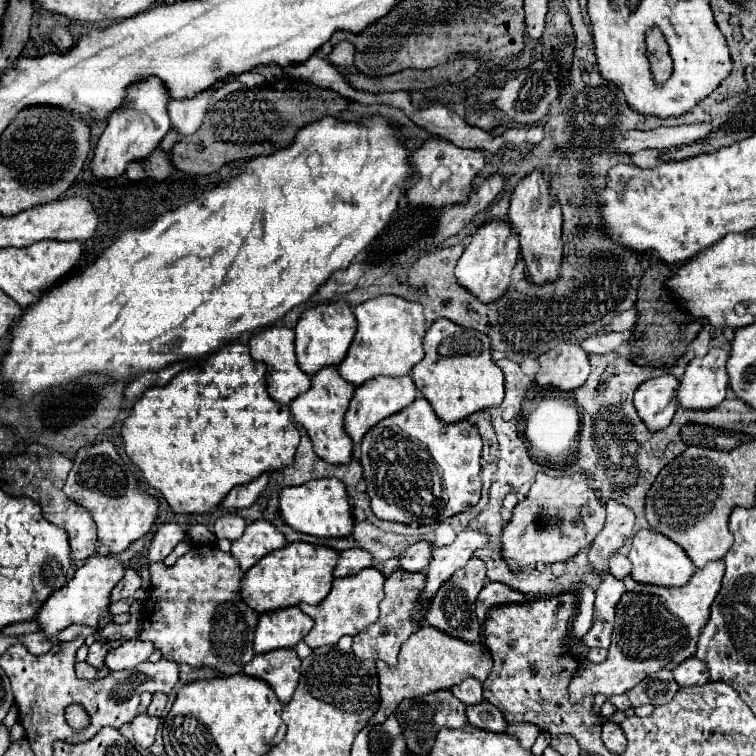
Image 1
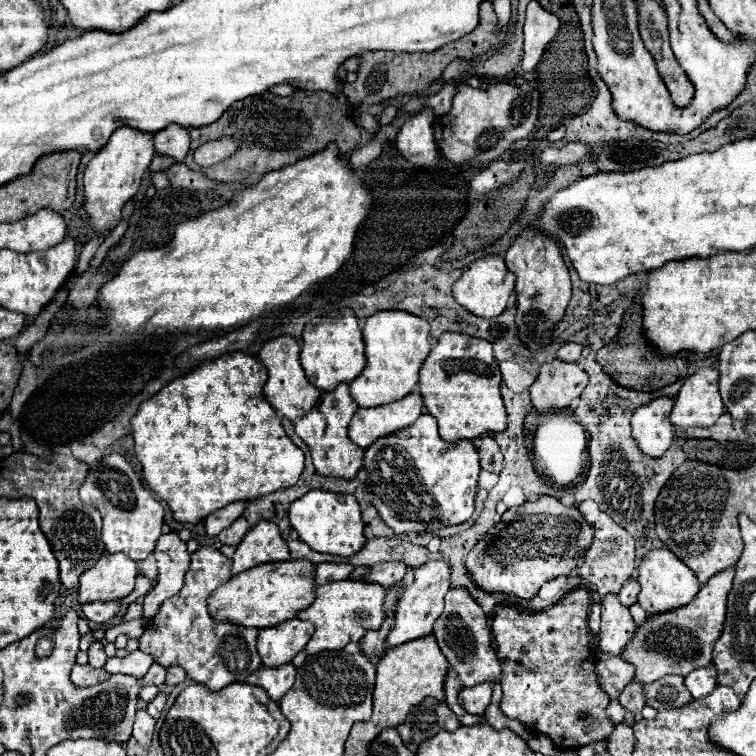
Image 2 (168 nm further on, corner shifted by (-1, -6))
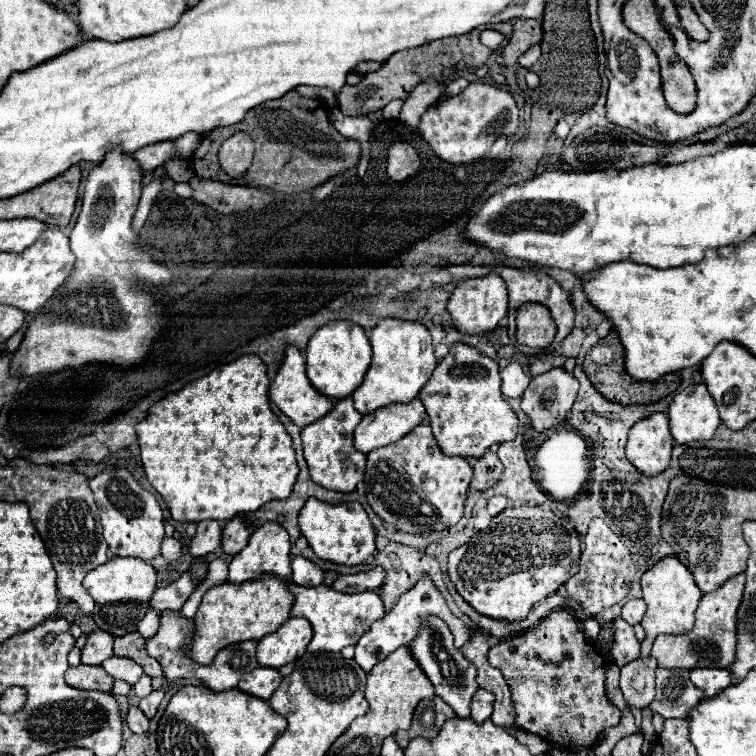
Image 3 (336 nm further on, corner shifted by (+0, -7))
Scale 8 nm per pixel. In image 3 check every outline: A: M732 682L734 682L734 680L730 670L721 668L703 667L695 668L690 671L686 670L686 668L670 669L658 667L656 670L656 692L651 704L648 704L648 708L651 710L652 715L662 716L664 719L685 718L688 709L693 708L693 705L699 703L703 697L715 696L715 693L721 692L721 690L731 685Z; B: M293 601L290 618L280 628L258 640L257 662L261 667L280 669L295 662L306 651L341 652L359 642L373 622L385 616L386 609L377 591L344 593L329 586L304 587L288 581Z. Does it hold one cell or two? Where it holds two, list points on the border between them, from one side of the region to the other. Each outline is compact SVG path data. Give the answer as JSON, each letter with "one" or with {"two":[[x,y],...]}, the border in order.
{"A":{"two":[[690,671],[690,680],[705,696]]},"B":{"two":[[290,617],[304,617],[310,624],[312,636],[306,645],[306,650]]}}

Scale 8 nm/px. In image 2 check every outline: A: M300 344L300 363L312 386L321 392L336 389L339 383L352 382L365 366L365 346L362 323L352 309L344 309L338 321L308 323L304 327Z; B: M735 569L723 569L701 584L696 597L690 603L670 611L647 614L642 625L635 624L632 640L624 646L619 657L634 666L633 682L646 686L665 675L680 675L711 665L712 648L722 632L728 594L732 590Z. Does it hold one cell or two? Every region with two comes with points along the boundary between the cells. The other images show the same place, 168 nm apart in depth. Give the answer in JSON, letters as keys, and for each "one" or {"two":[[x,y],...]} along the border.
{"A":"one","B":"one"}

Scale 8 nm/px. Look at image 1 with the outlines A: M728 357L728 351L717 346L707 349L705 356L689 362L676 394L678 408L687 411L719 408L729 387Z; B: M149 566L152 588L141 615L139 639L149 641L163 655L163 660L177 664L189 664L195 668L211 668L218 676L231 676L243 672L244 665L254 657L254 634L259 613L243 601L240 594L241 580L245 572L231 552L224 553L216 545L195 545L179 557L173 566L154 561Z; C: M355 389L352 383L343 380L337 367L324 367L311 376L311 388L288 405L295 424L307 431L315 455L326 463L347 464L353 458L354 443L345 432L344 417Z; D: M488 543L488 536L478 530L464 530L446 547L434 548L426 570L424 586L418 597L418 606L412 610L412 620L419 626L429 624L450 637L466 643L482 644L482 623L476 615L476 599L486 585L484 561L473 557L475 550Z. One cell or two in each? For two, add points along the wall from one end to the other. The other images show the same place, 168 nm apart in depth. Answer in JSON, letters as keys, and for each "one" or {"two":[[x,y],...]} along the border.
{"A":"one","B":"one","C":"one","D":{"two":[[472,556],[436,591],[425,615],[426,623]]}}

